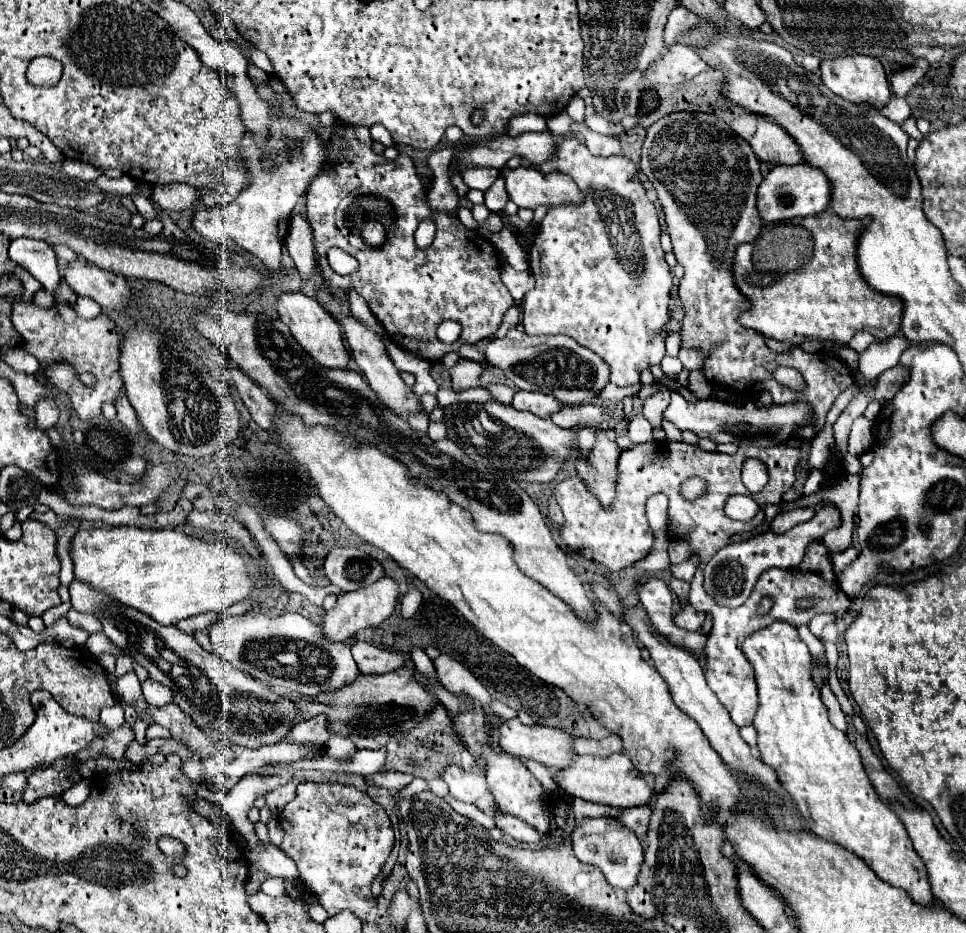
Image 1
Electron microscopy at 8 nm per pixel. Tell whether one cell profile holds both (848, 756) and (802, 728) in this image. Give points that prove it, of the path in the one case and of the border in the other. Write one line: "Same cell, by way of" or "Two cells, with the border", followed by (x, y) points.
Same cell, by way of (838, 763)

